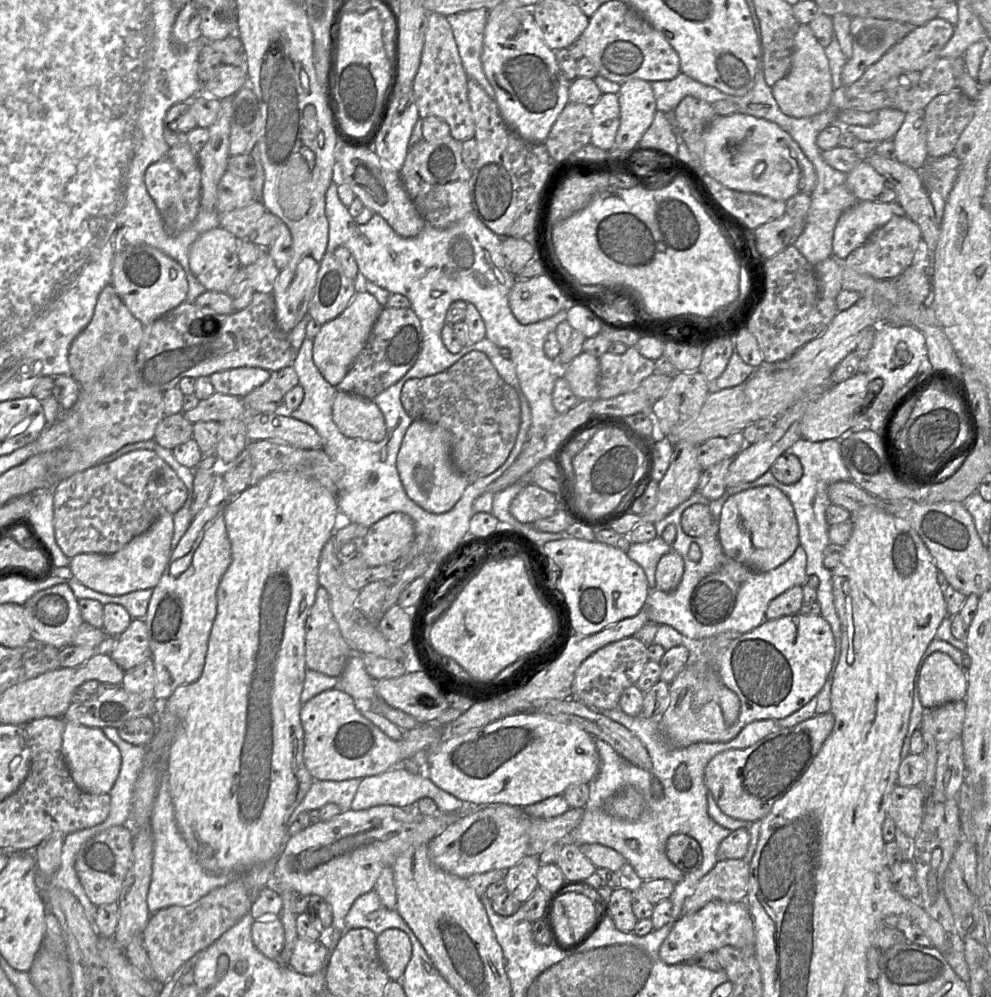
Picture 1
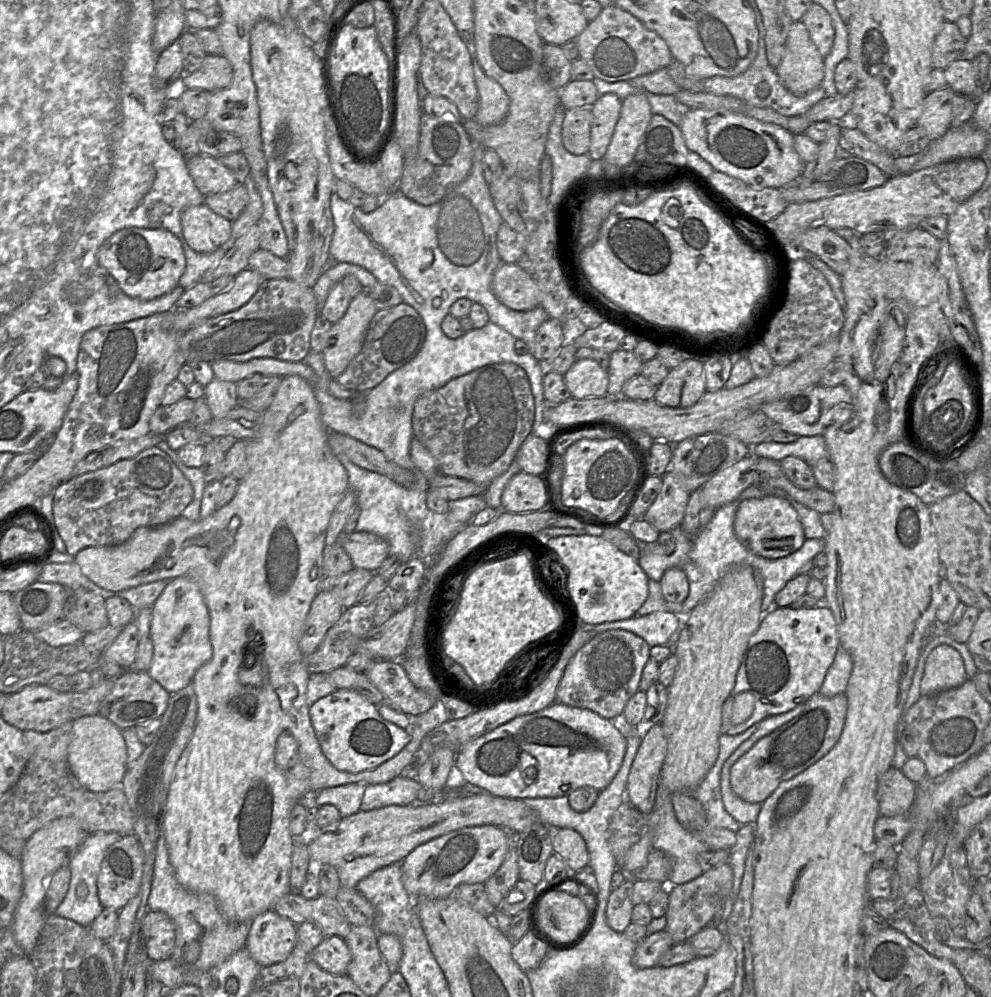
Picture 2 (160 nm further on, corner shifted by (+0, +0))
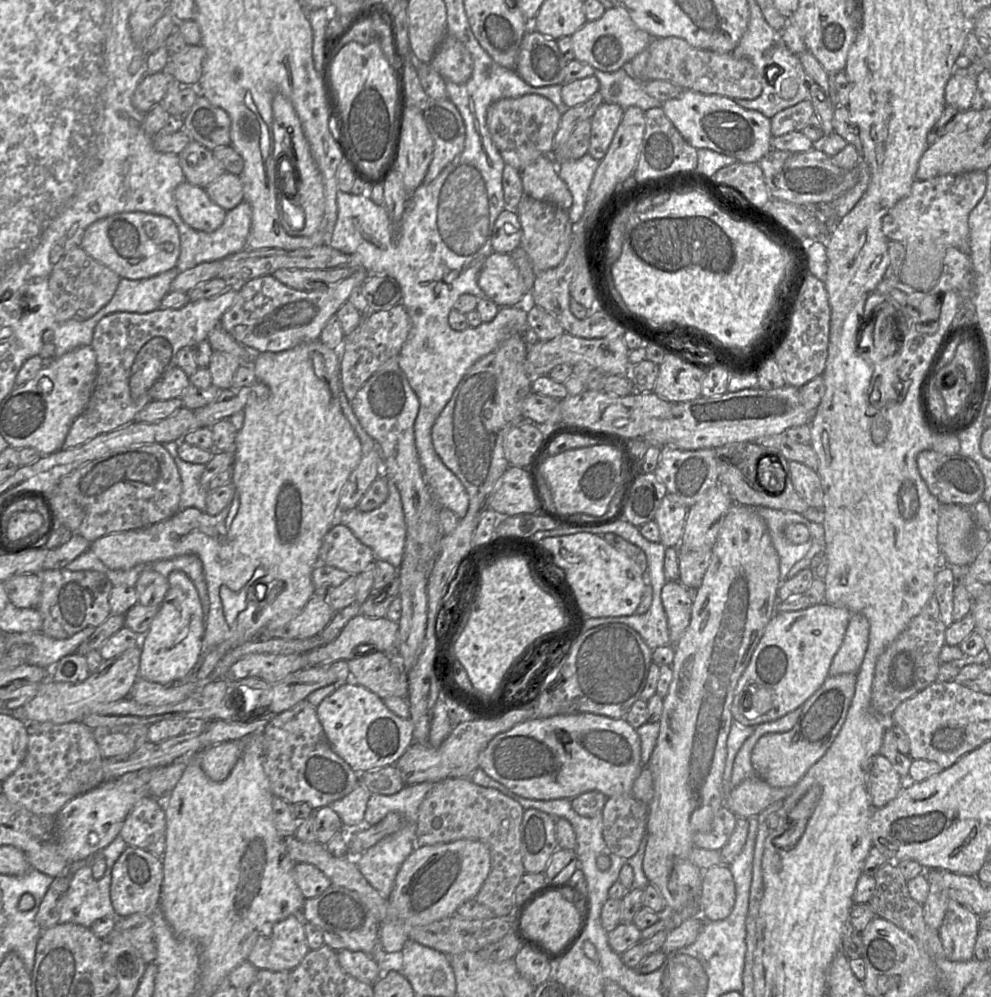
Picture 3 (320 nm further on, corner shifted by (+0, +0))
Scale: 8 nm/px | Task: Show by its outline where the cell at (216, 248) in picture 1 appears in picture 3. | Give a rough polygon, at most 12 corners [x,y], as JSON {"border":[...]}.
{"border":[[184,181],[173,196],[191,228],[210,233],[227,211]]}

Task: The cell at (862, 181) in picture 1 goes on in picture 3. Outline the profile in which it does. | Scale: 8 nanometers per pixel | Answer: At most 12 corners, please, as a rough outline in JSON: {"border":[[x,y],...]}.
{"border":[[816,146],[758,162],[771,198],[833,204],[858,181]]}

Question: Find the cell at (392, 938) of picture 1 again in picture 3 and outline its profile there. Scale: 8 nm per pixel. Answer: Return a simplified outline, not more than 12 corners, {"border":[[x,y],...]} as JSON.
{"border":[[480,841],[417,847],[380,924],[398,954],[413,927],[456,914],[490,868]]}

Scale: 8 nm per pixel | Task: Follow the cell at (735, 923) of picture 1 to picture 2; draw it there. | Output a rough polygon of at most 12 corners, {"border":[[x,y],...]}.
{"border":[[666,930],[647,934],[638,942],[633,964],[657,966],[673,945]]}

